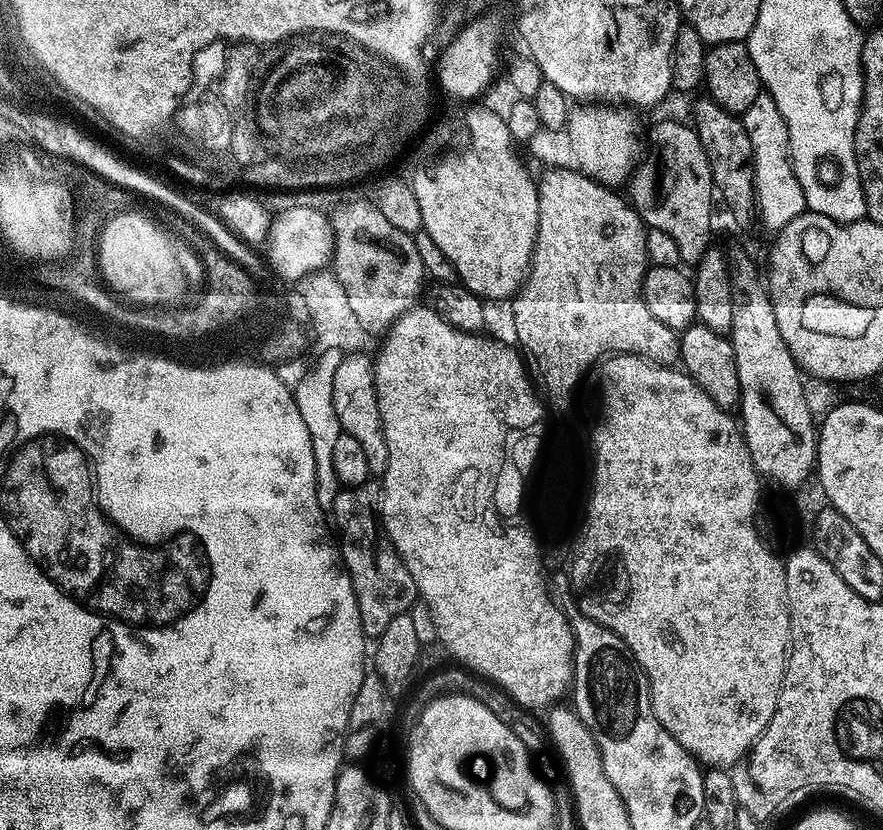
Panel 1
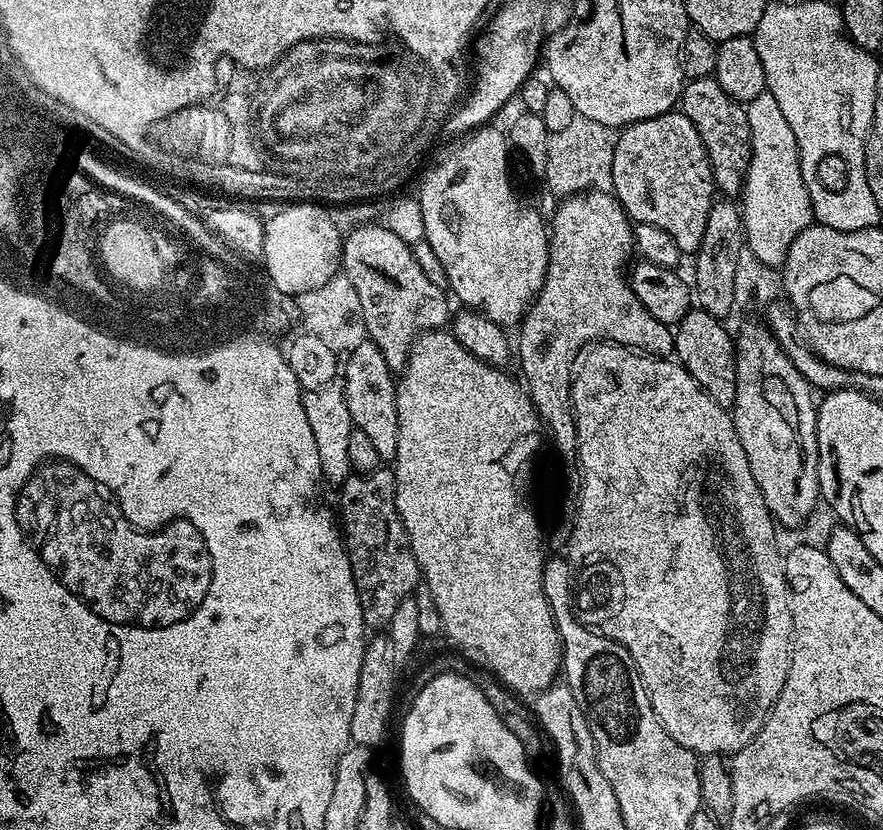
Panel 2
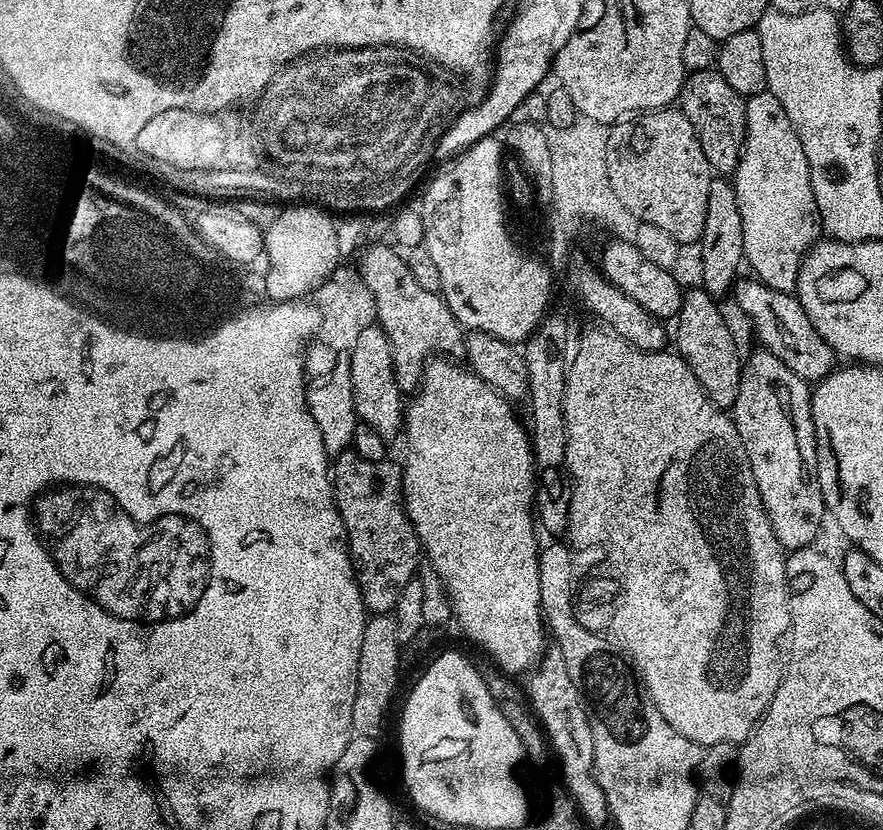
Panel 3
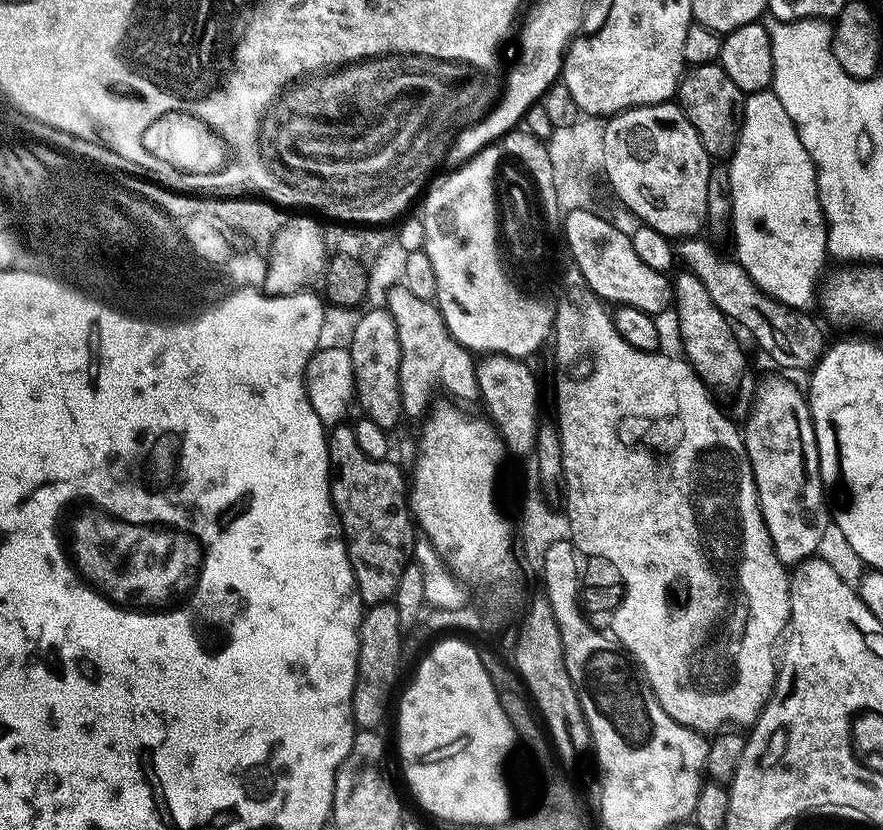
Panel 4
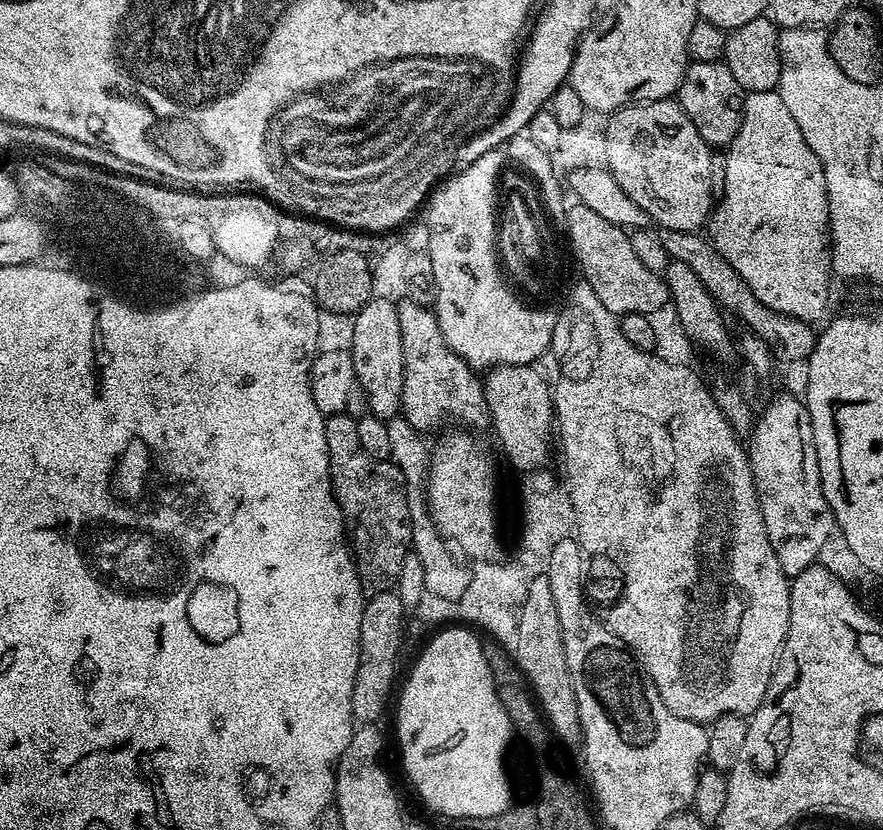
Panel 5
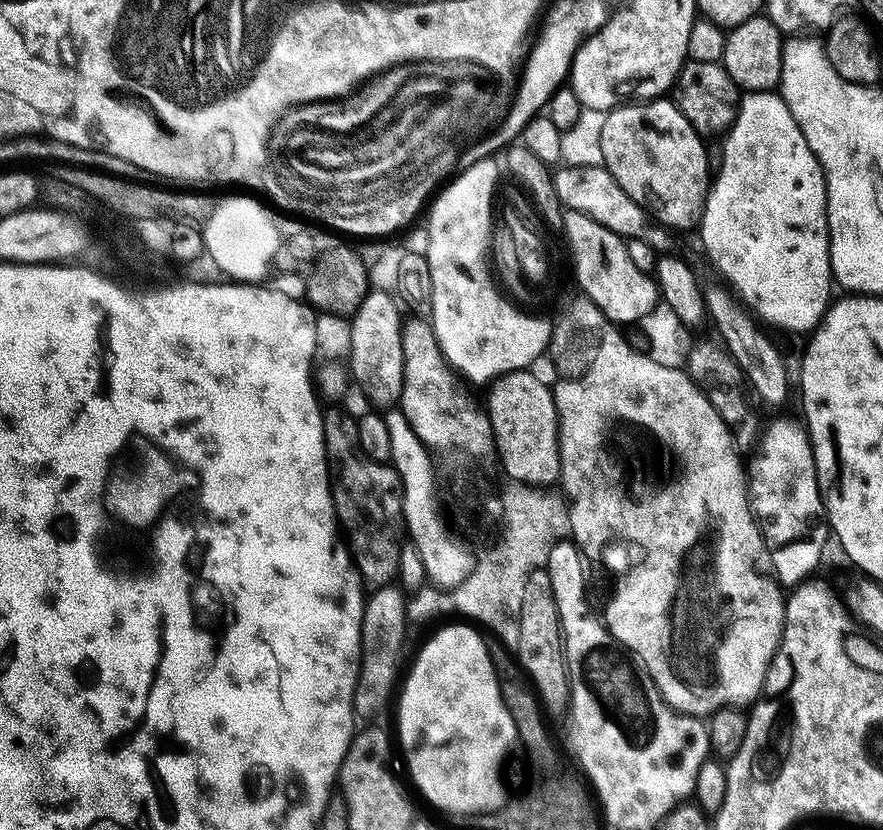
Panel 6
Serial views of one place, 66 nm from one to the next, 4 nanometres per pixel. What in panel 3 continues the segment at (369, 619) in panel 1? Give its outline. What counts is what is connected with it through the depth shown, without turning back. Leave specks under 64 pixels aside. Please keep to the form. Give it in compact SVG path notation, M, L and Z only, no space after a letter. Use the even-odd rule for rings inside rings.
M345 450L335 457L330 468L336 509L344 523L356 585L360 587L365 609L372 614L393 611L403 588L417 575L416 563L422 560L420 539L404 509L404 474L399 463L390 461L367 461L356 451Z

